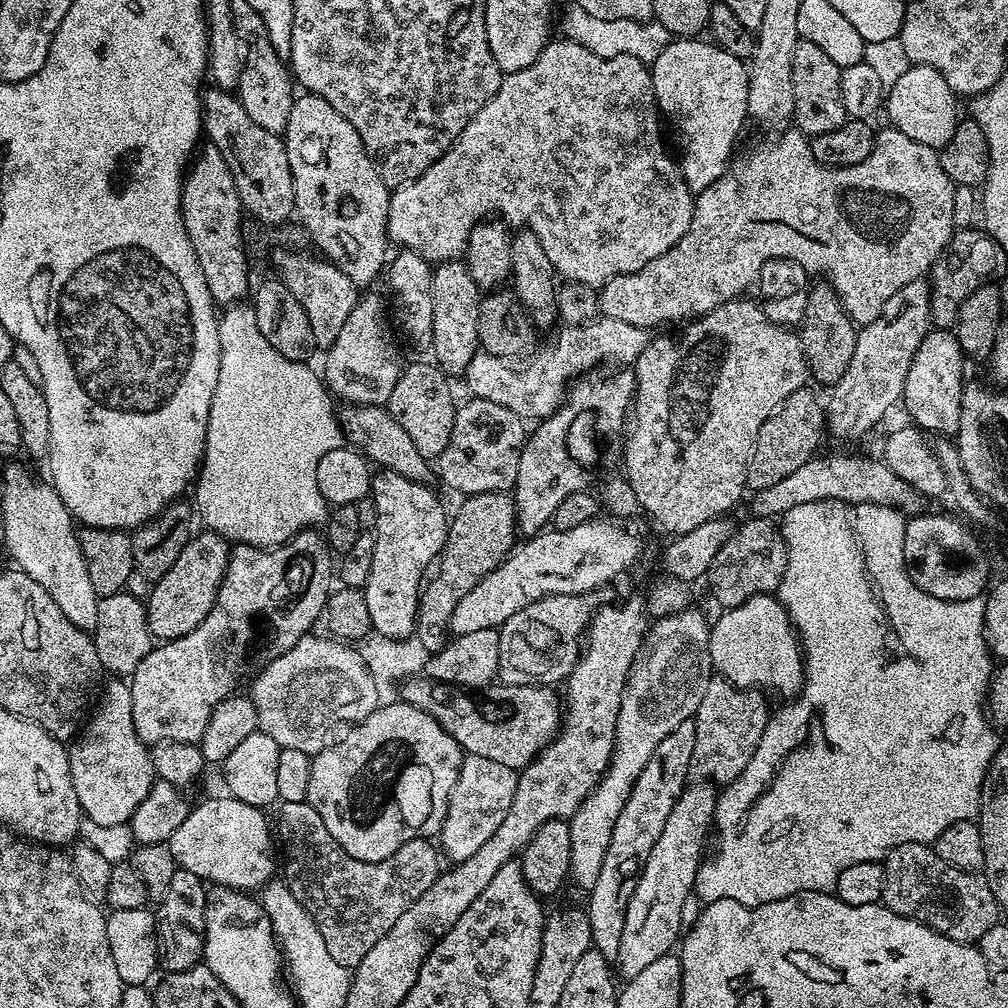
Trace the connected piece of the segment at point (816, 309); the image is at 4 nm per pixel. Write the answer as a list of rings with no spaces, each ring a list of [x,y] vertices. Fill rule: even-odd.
[[[816,283],[820,284],[807,289],[808,305],[804,320],[798,325],[798,335],[804,347],[804,356],[808,359],[811,379],[825,386],[831,386],[842,378],[842,374],[846,374],[846,366],[850,366],[858,328],[846,314],[831,284]]]

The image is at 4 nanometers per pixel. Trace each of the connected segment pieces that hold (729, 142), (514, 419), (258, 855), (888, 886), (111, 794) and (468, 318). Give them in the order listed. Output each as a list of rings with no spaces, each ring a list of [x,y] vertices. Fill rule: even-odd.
[[[704,38],[673,39],[666,46],[666,50],[662,50],[662,54],[658,54],[658,58],[650,66],[656,107],[667,119],[669,116],[676,123],[677,130],[680,131],[680,152],[678,151],[680,172],[688,183],[688,189],[694,194],[699,194],[714,182],[718,182],[718,178],[722,178],[728,171],[734,159],[734,153],[737,151],[736,139],[739,138],[740,131],[744,128],[744,120],[749,119],[749,69],[745,61],[722,50],[716,43],[705,40]]]
[[[468,398],[456,409],[454,430],[446,450],[438,457],[440,476],[448,488],[464,492],[465,497],[483,492],[508,492],[515,489],[518,478],[518,462],[522,458],[526,439],[525,421],[518,414],[498,406],[498,402],[486,402]]]
[[[231,796],[223,797],[210,798],[189,811],[186,821],[169,840],[172,857],[179,867],[213,885],[236,891],[259,891],[275,873],[274,842],[270,840],[265,813]]]
[[[903,844],[889,852],[884,865],[885,908],[894,914],[909,916],[920,924],[930,926],[946,938],[963,944],[975,945],[990,930],[1001,923],[1000,903],[994,898],[990,886],[978,872],[958,870],[942,858],[935,847],[927,844]]]
[[[120,678],[109,679],[101,689],[97,702],[87,724],[73,741],[69,749],[71,780],[83,815],[100,826],[127,823],[137,809],[139,802],[146,798],[149,788],[156,779],[152,766],[151,751],[137,736],[133,720],[133,692],[131,685]]]
[[[459,259],[445,260],[432,269],[430,282],[430,302],[432,303],[432,343],[435,363],[441,372],[449,377],[467,373],[470,362],[480,348],[478,338],[478,310],[482,299],[482,290],[470,278],[467,263]]]

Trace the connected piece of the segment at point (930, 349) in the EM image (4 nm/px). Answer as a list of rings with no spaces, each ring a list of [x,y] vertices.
[[[929,331],[922,346],[918,346],[918,354],[914,354],[904,387],[902,408],[908,411],[912,419],[909,421],[915,427],[936,438],[955,437],[962,418],[962,392],[966,383],[964,364],[966,357],[951,331]]]

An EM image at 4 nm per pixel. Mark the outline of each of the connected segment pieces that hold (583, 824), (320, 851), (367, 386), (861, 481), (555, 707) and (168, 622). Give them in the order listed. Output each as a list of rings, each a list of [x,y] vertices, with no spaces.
[[[696,606],[661,616],[649,627],[644,647],[630,670],[622,694],[612,760],[592,794],[568,820],[568,874],[571,883],[583,890],[590,890],[594,882],[598,882],[598,870],[602,870],[606,846],[610,846],[610,834],[614,834],[618,814],[622,814],[622,806],[626,806],[626,798],[630,798],[638,774],[642,774],[646,762],[650,762],[650,754],[658,750],[658,742],[662,742],[666,734],[674,734],[682,722],[693,719],[698,706],[702,706],[702,698],[706,698],[706,690],[714,679],[710,658],[711,633],[710,620]]]
[[[307,800],[283,802],[279,807],[280,813],[276,816],[276,824],[280,827],[279,847],[280,844],[284,847],[282,879],[288,885],[290,894],[294,894],[298,902],[302,902],[306,914],[314,918],[314,926],[322,930],[322,939],[330,949],[334,962],[355,970],[358,962],[366,958],[366,950],[370,950],[370,946],[374,946],[374,942],[378,942],[378,938],[382,938],[382,934],[386,934],[386,930],[390,930],[390,926],[394,926],[394,922],[398,922],[402,914],[406,914],[406,910],[413,902],[422,898],[426,890],[430,890],[430,886],[442,871],[441,853],[431,839],[417,838],[403,844],[393,856],[382,862],[362,862],[346,854],[346,850],[342,850],[342,846],[334,842],[334,834],[326,830],[326,822],[322,822],[318,810],[314,810],[314,806]]]
[[[364,295],[346,318],[341,333],[325,351],[322,378],[328,390],[348,404],[385,405],[400,377],[402,363],[398,346],[391,331],[393,328],[387,301],[378,296]]]
[[[815,456],[807,460],[781,482],[766,488],[757,489],[751,496],[749,512],[757,519],[780,518],[798,506],[813,504],[816,501],[836,500],[848,504],[876,504],[897,508],[913,516],[924,509],[926,498],[910,486],[905,479],[898,477],[888,464],[881,459],[864,456]]]
[[[415,676],[405,679],[398,688],[399,699],[405,703],[414,705],[423,712],[430,714],[440,723],[447,733],[450,734],[467,754],[480,758],[493,759],[502,766],[510,766],[514,769],[521,769],[535,760],[541,751],[548,745],[556,733],[559,732],[562,723],[562,700],[557,697],[553,687],[530,686],[530,685],[506,685],[495,683],[489,687],[485,694],[484,701],[476,702],[469,691],[458,690],[452,695],[447,704],[440,702],[435,694],[436,690],[433,681],[424,676]]]
[[[200,530],[186,542],[174,566],[151,585],[146,597],[148,629],[157,641],[177,640],[194,630],[210,614],[228,565],[229,541],[216,532]]]

